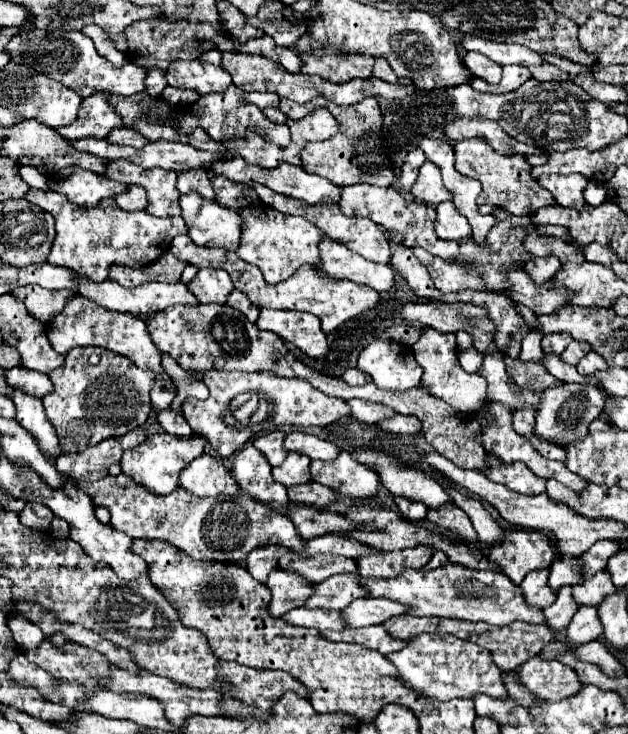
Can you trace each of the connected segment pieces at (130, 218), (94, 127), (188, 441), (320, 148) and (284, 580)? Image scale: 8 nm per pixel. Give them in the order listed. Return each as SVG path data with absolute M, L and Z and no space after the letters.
M30 188L26 200L50 212L56 220L56 242L48 262L88 274L88 278L94 282L104 282L104 278L108 278L110 266L114 264L128 268L152 264L156 258L160 258L160 254L164 254L164 250L168 250L176 234L186 234L186 224L182 218L156 218L144 210L126 212L118 208L112 198L104 198L94 208L86 208L68 202L68 198L56 192Z
M92 94L86 100L82 100L82 110L78 118L70 126L62 126L56 132L62 138L68 140L80 140L86 136L106 138L110 130L122 128L124 122L120 122L120 114L112 110L112 104L108 102L112 94Z
M156 432L156 434L148 436L146 442L142 442L138 448L126 450L122 460L120 460L120 466L122 466L122 472L126 476L130 476L138 484L142 484L146 490L150 490L154 494L170 494L172 490L178 488L180 472L194 458L198 458L204 452L206 442L208 440L200 434L192 434L188 438L176 438L176 436L166 434L166 432Z
M318 98L318 106L324 106L338 122L340 130L336 136L324 140L324 142L308 142L302 150L302 168L310 174L318 174L322 178L328 178L336 186L352 186L352 184L372 184L372 186L392 186L394 182L394 170L390 166L390 160L380 148L380 128L382 128L382 114L378 108L376 98L364 98L358 104L340 108L328 102L326 98Z
M274 570L268 576L266 586L272 592L268 612L276 618L284 616L288 610L304 606L308 594L312 594L312 586L308 586L300 574L284 574L284 570Z

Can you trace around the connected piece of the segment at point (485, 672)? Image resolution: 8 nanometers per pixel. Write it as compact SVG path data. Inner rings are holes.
M420 634L408 642L406 648L388 656L398 668L404 684L428 698L452 700L472 698L472 694L488 694L492 698L508 698L506 688L500 680L500 668L494 664L492 654L478 644L460 640L452 634Z

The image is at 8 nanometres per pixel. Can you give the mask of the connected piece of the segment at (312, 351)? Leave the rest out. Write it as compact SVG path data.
M262 308L256 326L276 332L284 342L290 342L310 358L322 358L328 352L326 334L322 332L320 322L308 312Z

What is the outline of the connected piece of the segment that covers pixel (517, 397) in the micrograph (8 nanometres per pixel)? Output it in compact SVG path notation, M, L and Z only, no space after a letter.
M500 352L488 354L484 358L480 376L484 376L488 382L488 400L490 402L500 402L500 404L508 406L510 412L516 412L520 408L532 408L534 412L538 410L542 392L532 392L526 388L516 392L516 386L510 384L510 376L506 374L504 360L502 360Z

